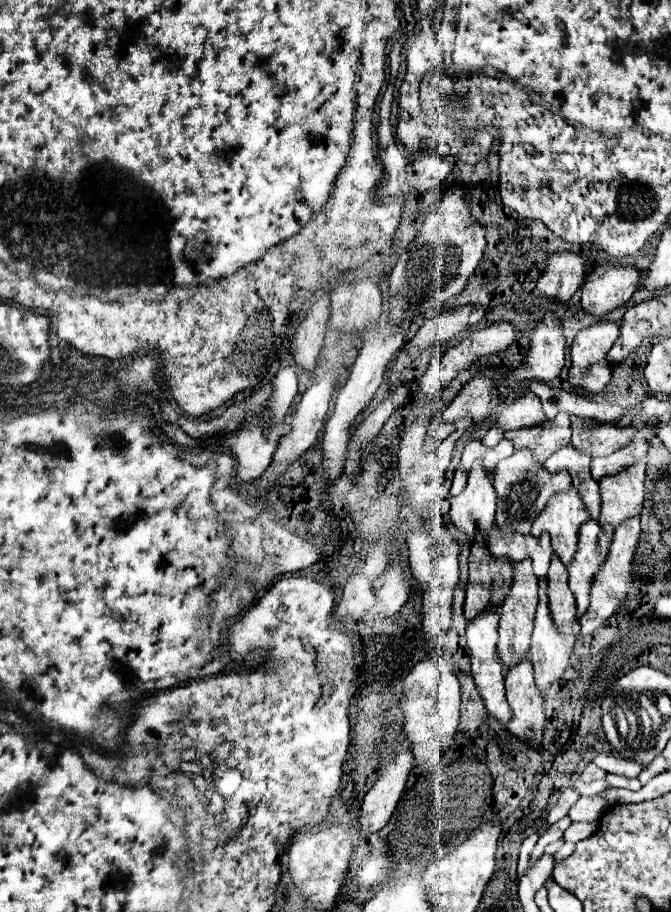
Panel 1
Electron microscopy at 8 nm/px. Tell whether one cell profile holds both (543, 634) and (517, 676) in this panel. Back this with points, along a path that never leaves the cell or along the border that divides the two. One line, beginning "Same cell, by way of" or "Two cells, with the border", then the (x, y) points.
Two cells, with the border (529, 660), (532, 662), (536, 687), (538, 687), (538, 689), (541, 691), (541, 694), (543, 694)

